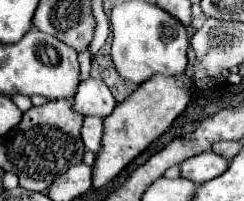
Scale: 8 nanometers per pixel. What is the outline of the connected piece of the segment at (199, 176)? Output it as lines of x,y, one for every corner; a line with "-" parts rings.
207,151
203,155
195,155
187,161
181,163
181,177
195,181
195,183
203,183
203,181
211,181
215,177
219,177
221,173
227,171
227,161
219,155
215,155
213,151

